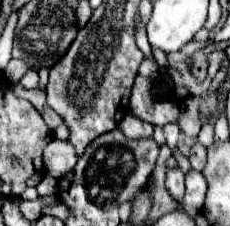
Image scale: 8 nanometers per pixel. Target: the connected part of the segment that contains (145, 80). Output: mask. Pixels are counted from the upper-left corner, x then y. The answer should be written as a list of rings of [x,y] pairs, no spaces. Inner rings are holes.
[[[137,75],[135,85],[133,85],[133,93],[131,93],[131,113],[141,119],[147,121],[151,125],[165,125],[165,123],[175,123],[179,119],[179,105],[177,101],[171,99],[151,99],[151,81],[149,77],[141,77]]]

